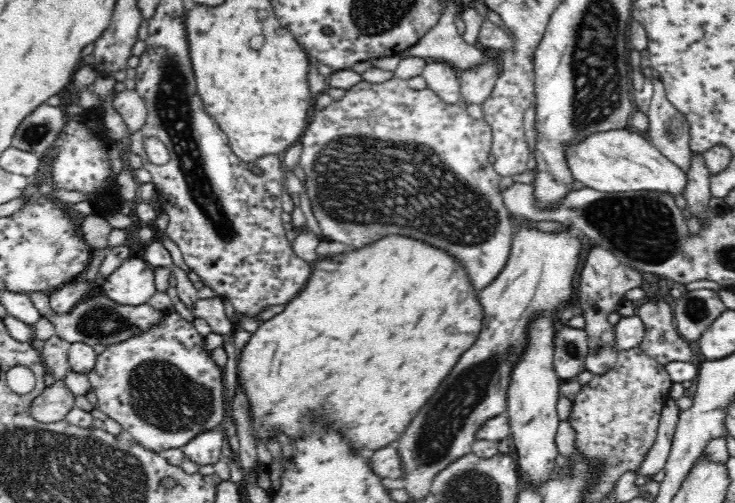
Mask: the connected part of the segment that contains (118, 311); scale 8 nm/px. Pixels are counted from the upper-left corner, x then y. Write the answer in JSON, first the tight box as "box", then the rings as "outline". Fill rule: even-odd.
{"box":[52,291,167,348],"outline":[[[99,291],[89,299],[76,303],[70,314],[66,314],[62,318],[54,318],[52,322],[56,327],[56,335],[70,344],[82,342],[92,347],[101,344],[110,348],[116,344],[124,344],[132,337],[150,332],[150,329],[159,325],[166,315],[167,313],[156,310],[148,303],[140,306],[120,305]]]}

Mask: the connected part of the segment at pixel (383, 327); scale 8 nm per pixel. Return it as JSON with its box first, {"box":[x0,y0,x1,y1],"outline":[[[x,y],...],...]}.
{"box":[238,236,485,450],"outline":[[[384,236],[378,242],[372,242],[360,250],[344,254],[336,254],[330,258],[324,258],[316,264],[316,268],[311,270],[312,276],[297,296],[294,296],[283,312],[275,315],[267,321],[262,321],[256,329],[256,334],[250,337],[250,342],[246,344],[240,362],[238,362],[238,374],[246,395],[252,403],[253,426],[255,438],[268,438],[276,436],[274,430],[286,432],[292,442],[300,436],[306,436],[306,432],[314,432],[320,426],[330,426],[336,424],[342,434],[350,440],[352,448],[368,448],[368,450],[378,450],[391,443],[395,443],[397,438],[406,430],[410,421],[420,408],[424,408],[428,398],[436,394],[436,388],[442,384],[442,380],[450,374],[454,364],[458,364],[462,354],[474,346],[476,340],[480,338],[481,328],[485,312],[478,300],[478,290],[473,286],[471,278],[465,266],[462,266],[454,256],[448,252],[434,248],[430,244],[424,244],[420,240],[408,238],[408,236]]]}

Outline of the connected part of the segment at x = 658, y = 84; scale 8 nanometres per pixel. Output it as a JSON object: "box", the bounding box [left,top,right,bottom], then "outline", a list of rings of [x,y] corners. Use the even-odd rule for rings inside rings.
{"box":[645,76,690,173],"outline":[[[653,76],[649,79],[654,94],[647,112],[649,128],[645,135],[653,145],[672,163],[685,173],[690,170],[690,125],[682,114],[668,100],[664,83]]]}

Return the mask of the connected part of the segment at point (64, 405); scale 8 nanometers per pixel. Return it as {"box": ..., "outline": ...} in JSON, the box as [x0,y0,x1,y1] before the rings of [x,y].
{"box":[28,379,75,424],"outline":[[[56,379],[46,386],[42,394],[32,400],[28,413],[32,419],[48,424],[65,419],[75,406],[75,395],[70,391],[64,379]]]}

